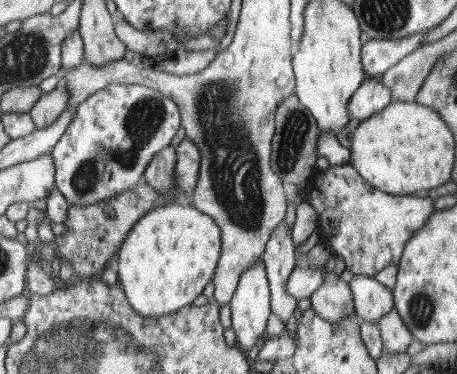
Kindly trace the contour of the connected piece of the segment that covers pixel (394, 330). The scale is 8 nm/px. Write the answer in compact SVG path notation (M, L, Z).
M393 309L388 316L377 322L382 341L383 351L388 353L406 353L408 346L415 337L410 333L400 315Z

